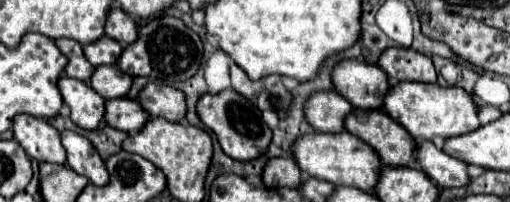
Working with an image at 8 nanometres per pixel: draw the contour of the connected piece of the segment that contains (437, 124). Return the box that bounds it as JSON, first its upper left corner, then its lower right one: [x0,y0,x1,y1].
[384,82,480,140]

